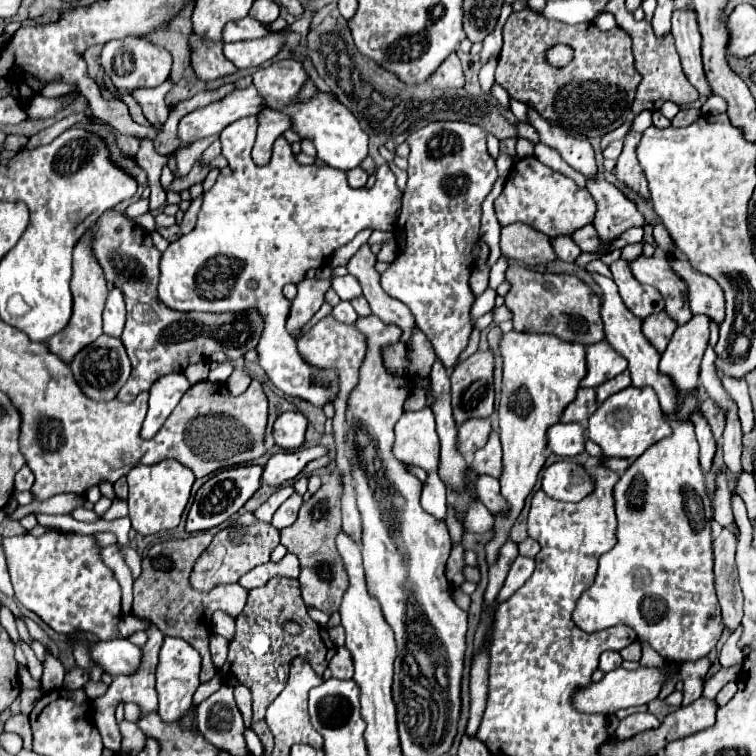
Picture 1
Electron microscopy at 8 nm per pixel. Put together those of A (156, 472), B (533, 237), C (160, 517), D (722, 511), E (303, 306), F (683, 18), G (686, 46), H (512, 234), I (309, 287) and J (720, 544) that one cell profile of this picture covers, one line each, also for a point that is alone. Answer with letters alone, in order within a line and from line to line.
A C
B H
D
E I
F G
J

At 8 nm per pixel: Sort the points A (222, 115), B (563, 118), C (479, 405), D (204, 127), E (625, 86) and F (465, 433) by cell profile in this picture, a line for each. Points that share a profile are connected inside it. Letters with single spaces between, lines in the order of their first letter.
A D
B E
C
F

